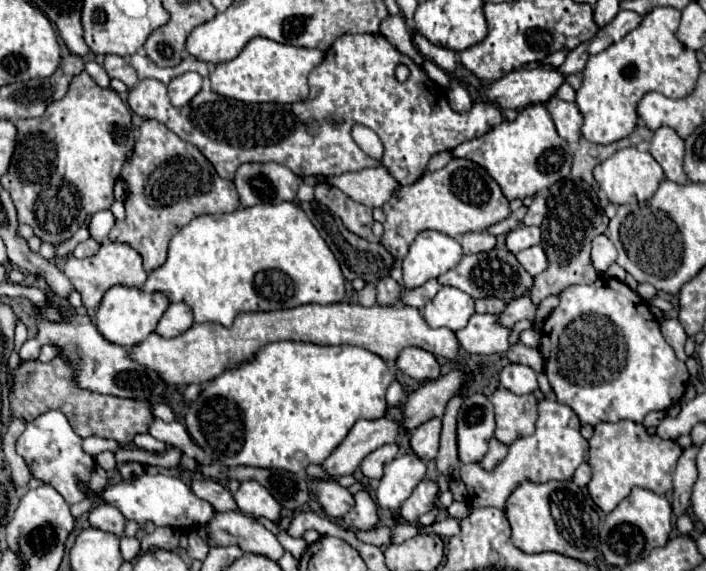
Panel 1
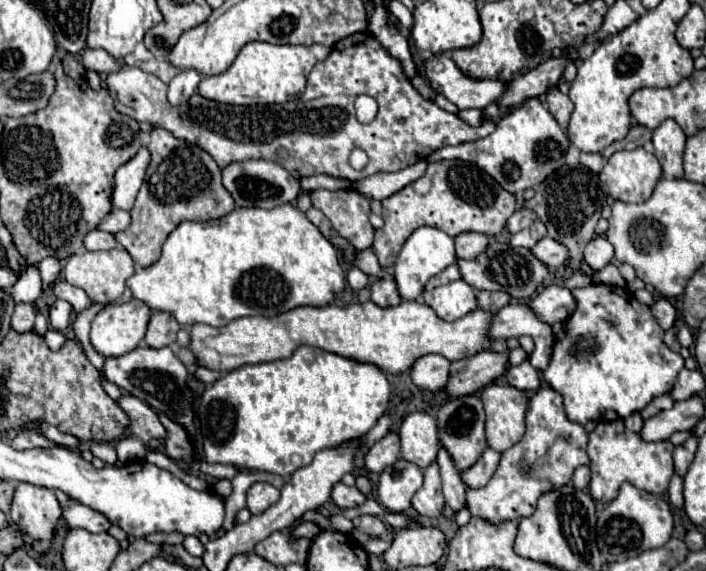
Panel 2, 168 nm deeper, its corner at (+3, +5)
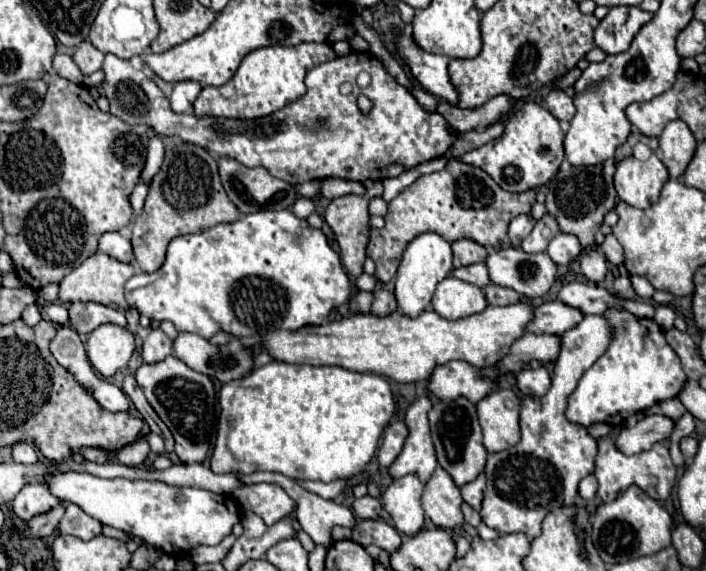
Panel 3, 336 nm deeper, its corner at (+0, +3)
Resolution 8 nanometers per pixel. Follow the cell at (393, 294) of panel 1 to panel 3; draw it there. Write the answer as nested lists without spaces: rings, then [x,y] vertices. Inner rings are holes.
[[[377,289],[377,291],[373,291],[373,295],[375,295],[373,307],[371,307],[373,315],[383,317],[383,315],[389,315],[389,313],[397,311],[397,299],[395,299],[393,291],[389,291],[389,289]]]

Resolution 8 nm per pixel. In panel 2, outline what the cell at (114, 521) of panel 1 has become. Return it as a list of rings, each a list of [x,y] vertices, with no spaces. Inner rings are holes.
[[[56,491],[56,497],[58,497],[60,507],[62,507],[62,519],[66,521],[66,525],[70,529],[86,529],[90,533],[108,531],[110,521],[102,513],[98,513],[98,511],[82,505],[82,503],[70,499],[62,491]]]

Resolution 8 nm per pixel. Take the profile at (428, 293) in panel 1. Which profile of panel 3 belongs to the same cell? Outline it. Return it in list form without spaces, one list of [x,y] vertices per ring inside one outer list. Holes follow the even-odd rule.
[[[475,263],[475,265],[467,265],[467,267],[457,267],[453,269],[451,273],[455,279],[461,279],[461,281],[467,281],[467,283],[473,283],[477,287],[485,287],[489,285],[489,277],[485,273],[485,263]]]

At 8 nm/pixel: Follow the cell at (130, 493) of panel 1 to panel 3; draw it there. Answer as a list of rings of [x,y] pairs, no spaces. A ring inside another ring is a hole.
[[[49,471],[45,473],[45,485],[57,499],[79,505],[103,525],[137,535],[147,545],[169,555],[183,555],[197,545],[217,545],[239,521],[239,507],[231,495],[217,495],[195,487],[173,487],[163,481],[103,479],[83,471]]]

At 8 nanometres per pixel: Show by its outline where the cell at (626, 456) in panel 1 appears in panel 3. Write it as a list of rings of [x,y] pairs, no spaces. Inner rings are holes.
[[[615,429],[607,437],[597,439],[597,443],[599,443],[599,453],[595,457],[595,477],[599,481],[597,495],[601,497],[603,503],[613,501],[617,497],[617,493],[625,491],[629,485],[637,485],[637,487],[645,489],[645,493],[649,493],[649,497],[653,497],[657,501],[663,501],[671,495],[677,469],[671,461],[669,449],[663,447],[663,443],[657,443],[649,451],[641,451],[637,455],[623,455],[615,447]]]

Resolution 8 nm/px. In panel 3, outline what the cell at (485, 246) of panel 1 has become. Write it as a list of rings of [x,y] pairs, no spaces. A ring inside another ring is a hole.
[[[459,239],[453,245],[453,267],[481,263],[487,257],[487,249],[471,239]]]

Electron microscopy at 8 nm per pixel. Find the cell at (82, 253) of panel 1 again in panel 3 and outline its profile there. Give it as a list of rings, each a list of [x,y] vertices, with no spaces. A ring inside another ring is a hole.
[[[103,233],[99,237],[99,251],[119,259],[119,261],[133,261],[133,249],[129,239],[125,239],[121,233]]]

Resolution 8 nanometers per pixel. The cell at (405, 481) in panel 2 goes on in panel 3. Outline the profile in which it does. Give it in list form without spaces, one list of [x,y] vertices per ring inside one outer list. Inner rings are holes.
[[[417,475],[393,479],[383,493],[383,509],[393,517],[395,527],[405,535],[415,535],[423,527],[421,495],[425,485]]]

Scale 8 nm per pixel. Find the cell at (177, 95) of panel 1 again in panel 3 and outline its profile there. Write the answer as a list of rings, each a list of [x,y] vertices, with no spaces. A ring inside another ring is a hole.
[[[179,81],[179,83],[175,83],[173,93],[169,97],[171,109],[175,113],[187,113],[187,111],[191,111],[191,105],[197,99],[199,91],[201,91],[201,85],[197,81]]]

